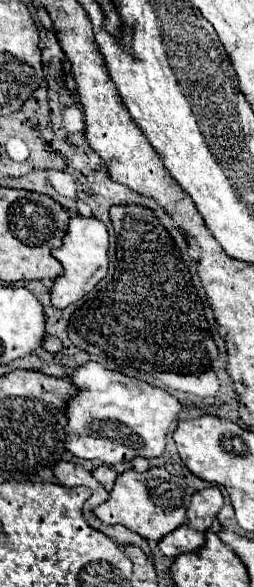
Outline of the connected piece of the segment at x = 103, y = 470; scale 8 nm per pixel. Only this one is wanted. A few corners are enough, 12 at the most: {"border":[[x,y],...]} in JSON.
{"border":[[97,467],[95,479],[107,489],[113,489],[117,471],[111,467]]}

